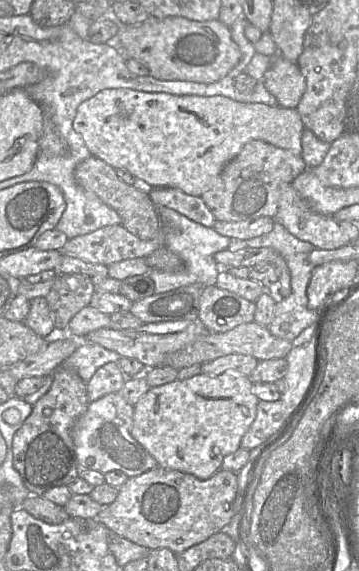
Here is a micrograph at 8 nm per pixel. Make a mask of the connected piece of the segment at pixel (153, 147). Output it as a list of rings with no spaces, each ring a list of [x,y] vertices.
[[[278,52],[275,56],[269,57],[272,58],[272,65],[265,72],[264,86],[266,90],[277,99],[279,106],[272,107],[263,103],[237,102],[230,98],[219,95],[210,97],[196,95],[176,96],[167,93],[151,93],[131,89],[106,89],[102,90],[92,98],[82,102],[79,105],[73,121],[73,128],[82,136],[91,155],[103,160],[106,164],[110,165],[114,169],[122,168],[128,170],[144,187],[174,188],[179,189],[188,195],[201,197],[203,193],[212,187],[225,165],[240,153],[245,144],[252,140],[261,140],[278,148],[289,150],[296,155],[302,155],[302,134],[305,127],[296,108],[306,90],[305,77],[301,73],[297,63],[290,62]]]

